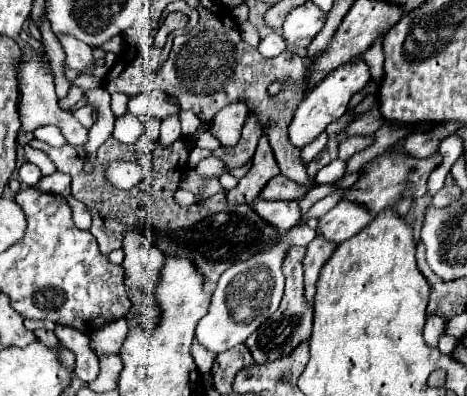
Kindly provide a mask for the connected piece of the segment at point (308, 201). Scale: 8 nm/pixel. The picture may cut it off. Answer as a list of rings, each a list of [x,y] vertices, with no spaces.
[[[326,183],[326,185],[316,185],[302,201],[300,201],[300,207],[302,207],[302,214],[306,214],[307,211],[318,201],[318,199],[322,199],[322,197],[326,197],[326,195],[330,195],[330,193],[334,193],[338,187],[336,187],[336,183]]]

